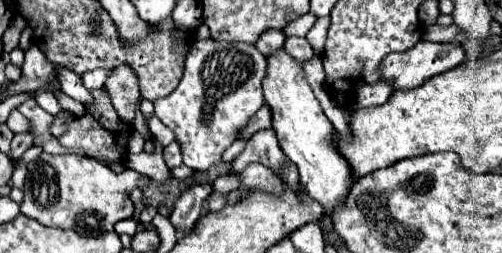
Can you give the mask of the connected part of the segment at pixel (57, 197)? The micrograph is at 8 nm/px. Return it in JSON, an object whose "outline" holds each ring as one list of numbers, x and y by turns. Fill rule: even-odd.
{"outline":[[43,153,37,161,27,163,21,213,47,227,73,229,81,237,99,237,99,233,113,231,117,221,133,217,135,205,129,195,139,187,139,179,141,173,133,169,117,175,89,157]]}

